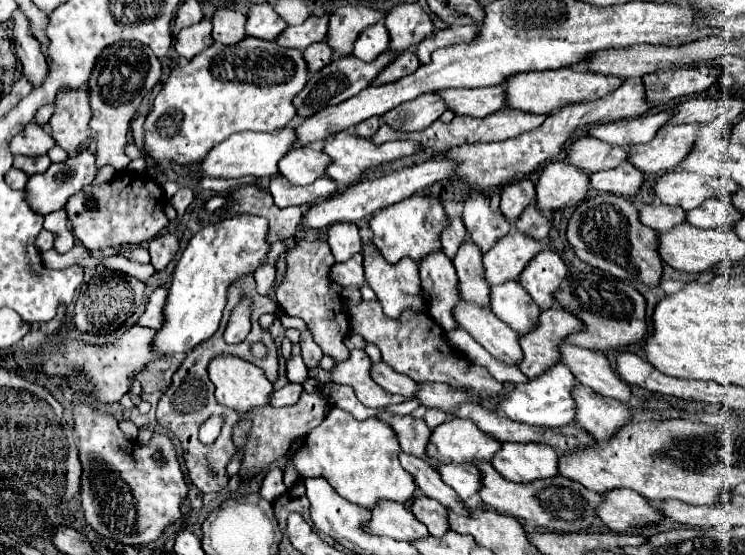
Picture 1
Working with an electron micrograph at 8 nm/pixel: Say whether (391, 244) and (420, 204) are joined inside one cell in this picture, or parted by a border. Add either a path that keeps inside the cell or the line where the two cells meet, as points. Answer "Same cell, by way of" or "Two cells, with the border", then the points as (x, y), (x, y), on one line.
Same cell, by way of (411, 226)

